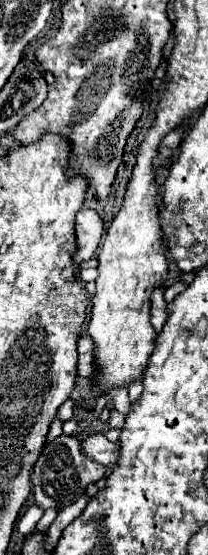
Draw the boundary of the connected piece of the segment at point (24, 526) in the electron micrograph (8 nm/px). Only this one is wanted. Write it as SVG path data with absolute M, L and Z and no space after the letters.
M29 505L27 511L23 513L23 517L21 517L19 523L17 523L19 535L29 535L29 533L35 529L37 521L43 517L43 511L45 511L45 509L41 509L39 505Z

